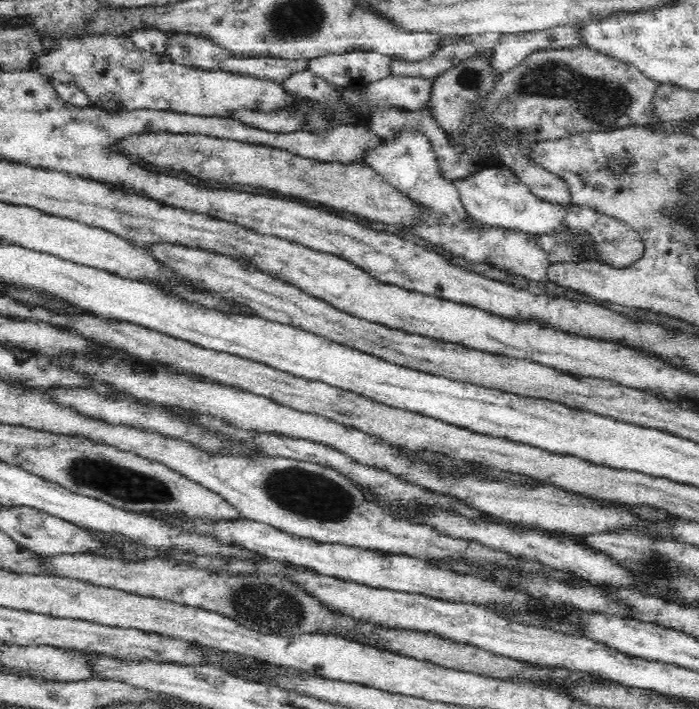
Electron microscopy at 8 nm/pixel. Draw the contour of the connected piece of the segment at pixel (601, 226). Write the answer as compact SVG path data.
M572 203L566 212L565 223L573 230L583 230L590 234L590 239L592 239L592 243L596 244L596 251L600 255L600 263L614 267L628 267L645 254L645 243L638 231L622 222L621 219L604 214L594 206Z

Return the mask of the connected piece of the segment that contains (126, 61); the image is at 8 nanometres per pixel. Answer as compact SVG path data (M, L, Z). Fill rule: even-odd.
M86 36L58 40L48 54L32 61L30 71L49 75L54 83L76 82L84 87L92 104L119 98L127 111L136 109L171 110L200 116L224 117L236 108L262 112L294 106L300 98L286 94L282 85L226 71L206 71L164 62L162 54L140 51L128 36Z

